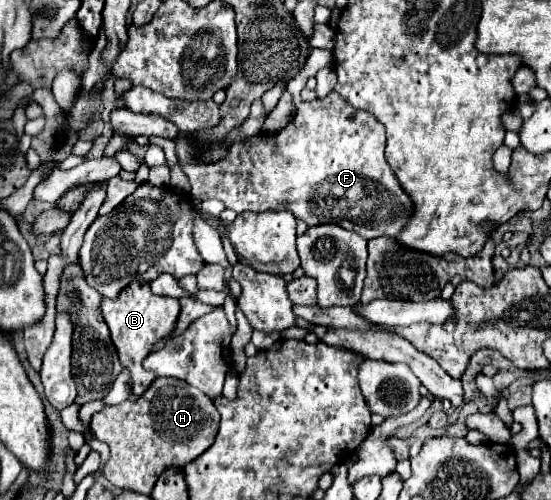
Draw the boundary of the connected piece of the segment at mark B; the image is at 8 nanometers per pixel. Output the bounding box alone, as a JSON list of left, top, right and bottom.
[102,280,180,394]

